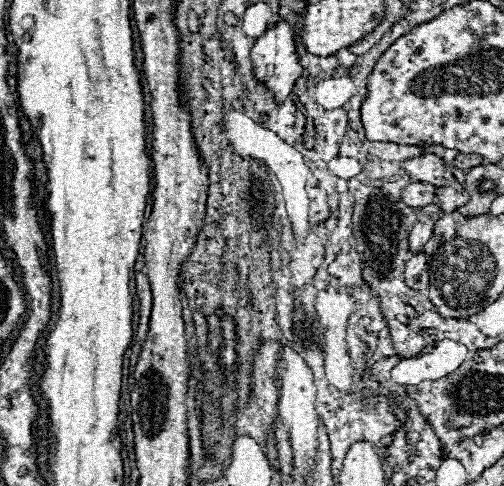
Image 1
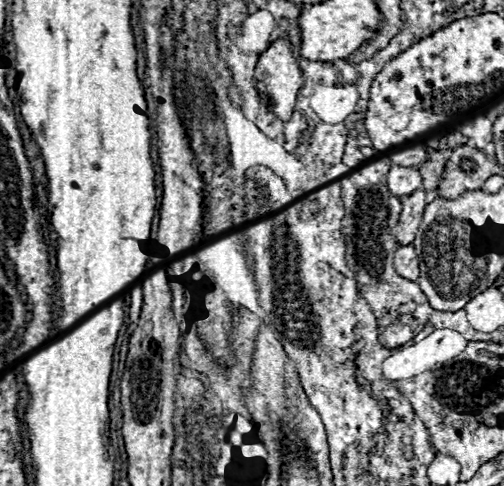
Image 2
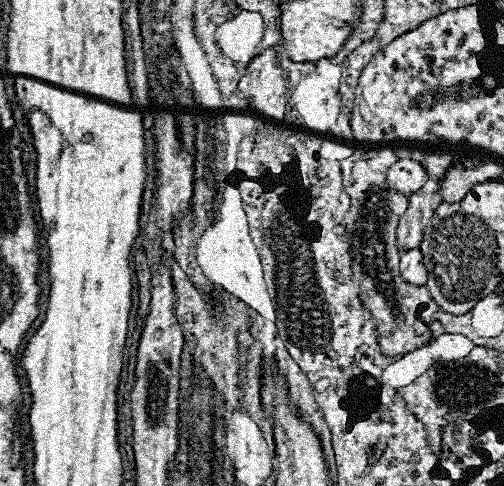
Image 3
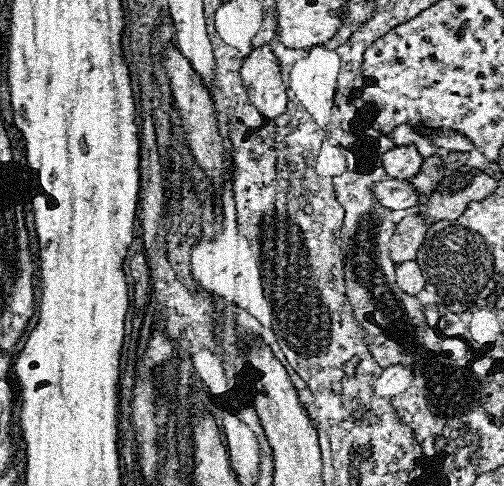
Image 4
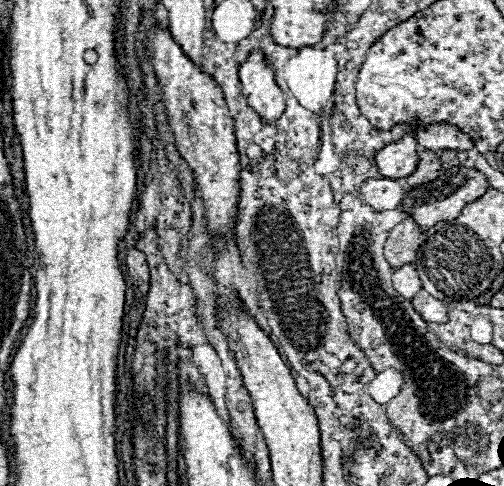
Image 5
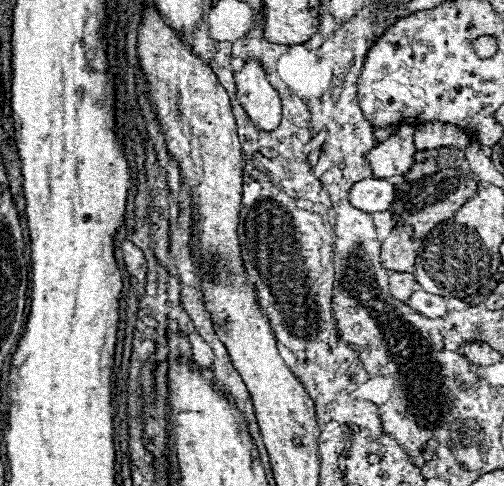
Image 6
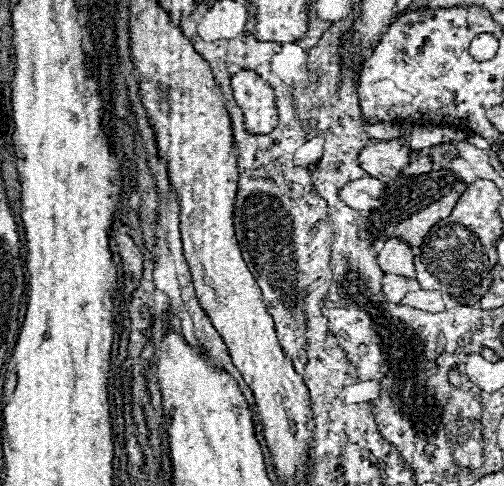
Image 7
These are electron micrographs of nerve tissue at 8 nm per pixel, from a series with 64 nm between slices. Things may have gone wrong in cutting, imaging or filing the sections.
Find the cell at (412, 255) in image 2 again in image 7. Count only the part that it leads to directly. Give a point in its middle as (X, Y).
(395, 287)

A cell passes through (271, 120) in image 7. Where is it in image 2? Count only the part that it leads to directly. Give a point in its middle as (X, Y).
(279, 78)

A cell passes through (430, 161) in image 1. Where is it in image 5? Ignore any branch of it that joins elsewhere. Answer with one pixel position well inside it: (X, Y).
(396, 161)

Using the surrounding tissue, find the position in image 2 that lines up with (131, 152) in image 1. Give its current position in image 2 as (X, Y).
(139, 165)

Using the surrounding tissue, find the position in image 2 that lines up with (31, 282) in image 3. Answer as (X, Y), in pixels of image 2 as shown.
(37, 300)

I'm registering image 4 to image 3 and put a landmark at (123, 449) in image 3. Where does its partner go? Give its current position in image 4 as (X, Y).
(122, 455)

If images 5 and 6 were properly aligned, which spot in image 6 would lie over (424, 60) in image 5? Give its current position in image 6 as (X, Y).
(424, 60)

